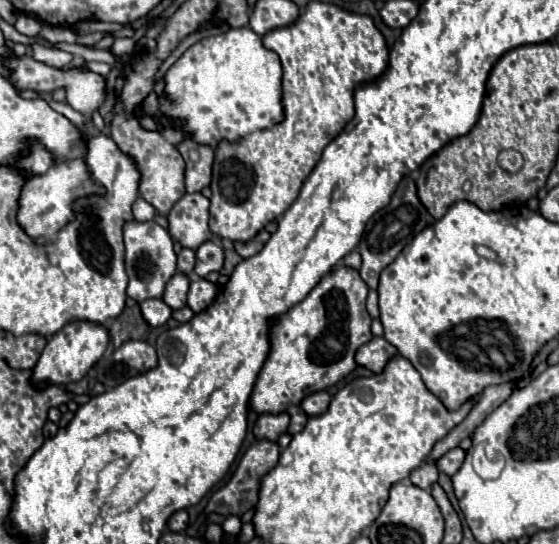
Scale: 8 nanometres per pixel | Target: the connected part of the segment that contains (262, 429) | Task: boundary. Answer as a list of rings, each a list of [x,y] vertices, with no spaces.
[[[282,412],[282,414],[262,414],[262,416],[258,416],[253,433],[257,439],[276,442],[278,436],[286,432],[288,422],[290,422],[290,416],[286,412]]]

